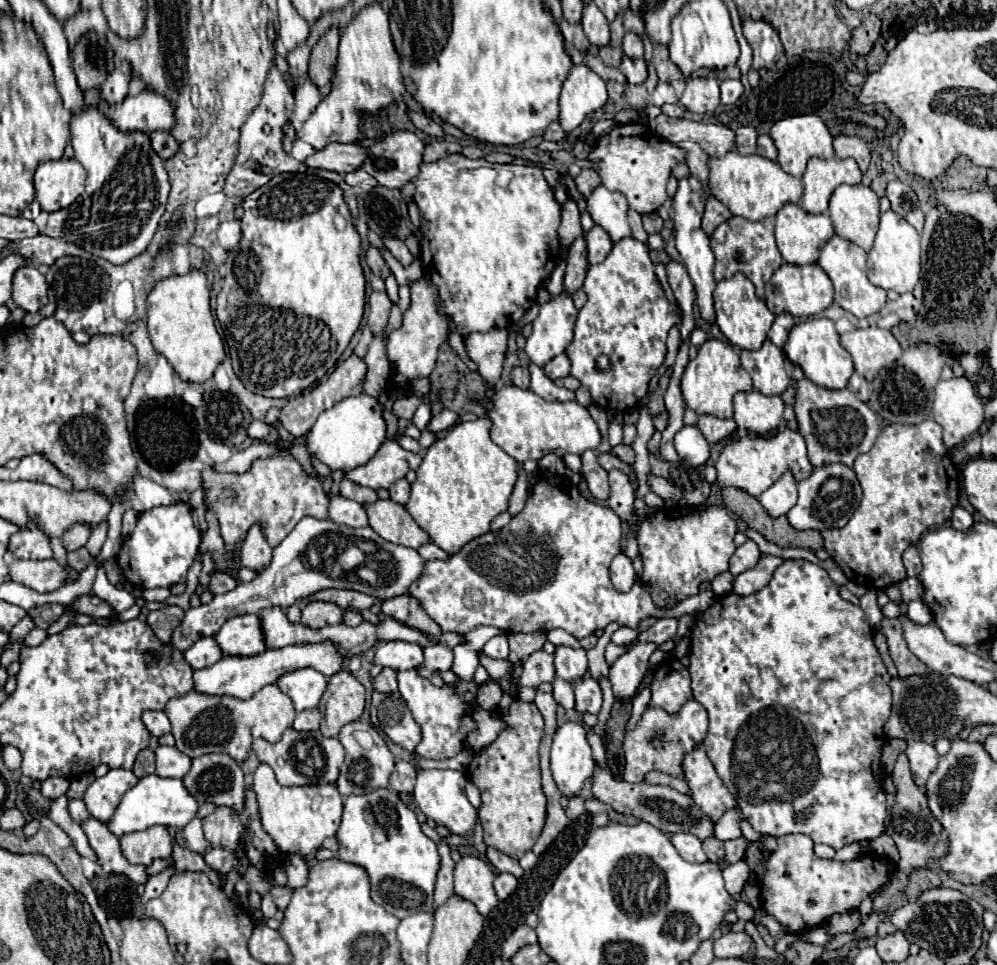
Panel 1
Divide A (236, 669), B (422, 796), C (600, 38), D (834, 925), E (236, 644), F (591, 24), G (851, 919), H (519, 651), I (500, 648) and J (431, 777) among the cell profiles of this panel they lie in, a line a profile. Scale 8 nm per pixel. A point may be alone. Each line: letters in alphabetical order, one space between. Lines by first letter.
A
B J
C F
D G
E
H
I

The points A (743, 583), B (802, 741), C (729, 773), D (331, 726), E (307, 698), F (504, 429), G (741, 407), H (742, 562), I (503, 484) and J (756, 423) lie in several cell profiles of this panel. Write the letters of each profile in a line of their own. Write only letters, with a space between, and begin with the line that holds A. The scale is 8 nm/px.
A
B C
D
E
F
G J
H
I

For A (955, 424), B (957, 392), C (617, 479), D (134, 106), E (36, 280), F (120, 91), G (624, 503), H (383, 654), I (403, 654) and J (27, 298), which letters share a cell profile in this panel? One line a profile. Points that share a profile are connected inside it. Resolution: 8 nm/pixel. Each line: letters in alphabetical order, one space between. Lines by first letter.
A B
C G
D
E J
F
H I

